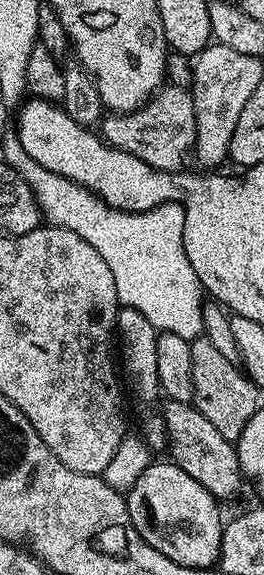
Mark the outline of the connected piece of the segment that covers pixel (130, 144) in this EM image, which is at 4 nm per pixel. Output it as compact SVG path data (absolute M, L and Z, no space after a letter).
M163 85L144 106L134 111L107 114L101 120L100 134L110 146L132 153L134 159L144 161L152 169L181 172L182 158L191 154L196 137L193 94L185 87Z

